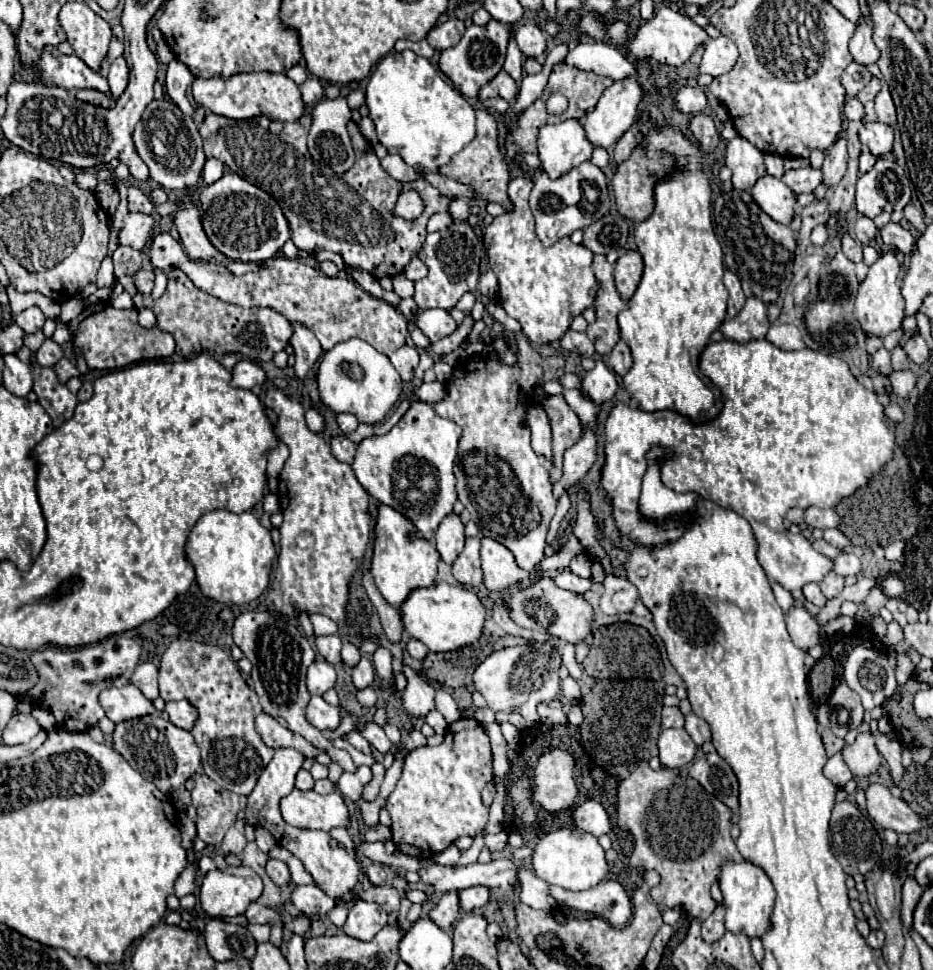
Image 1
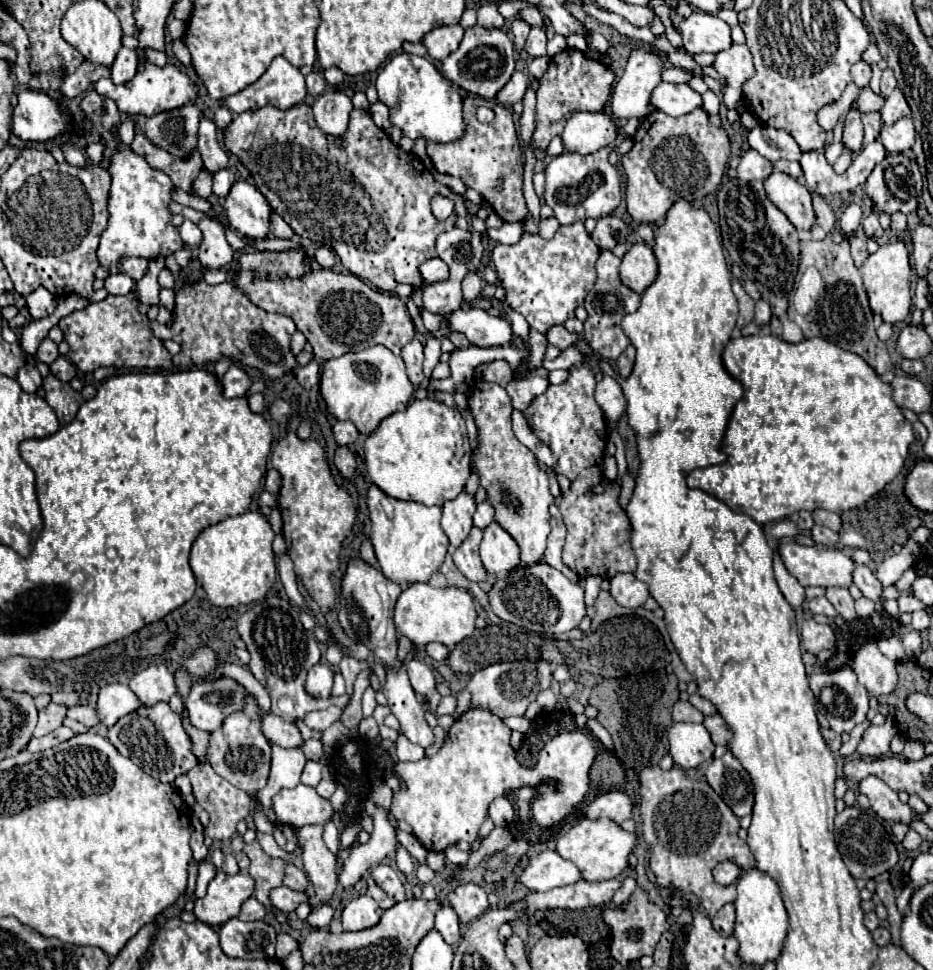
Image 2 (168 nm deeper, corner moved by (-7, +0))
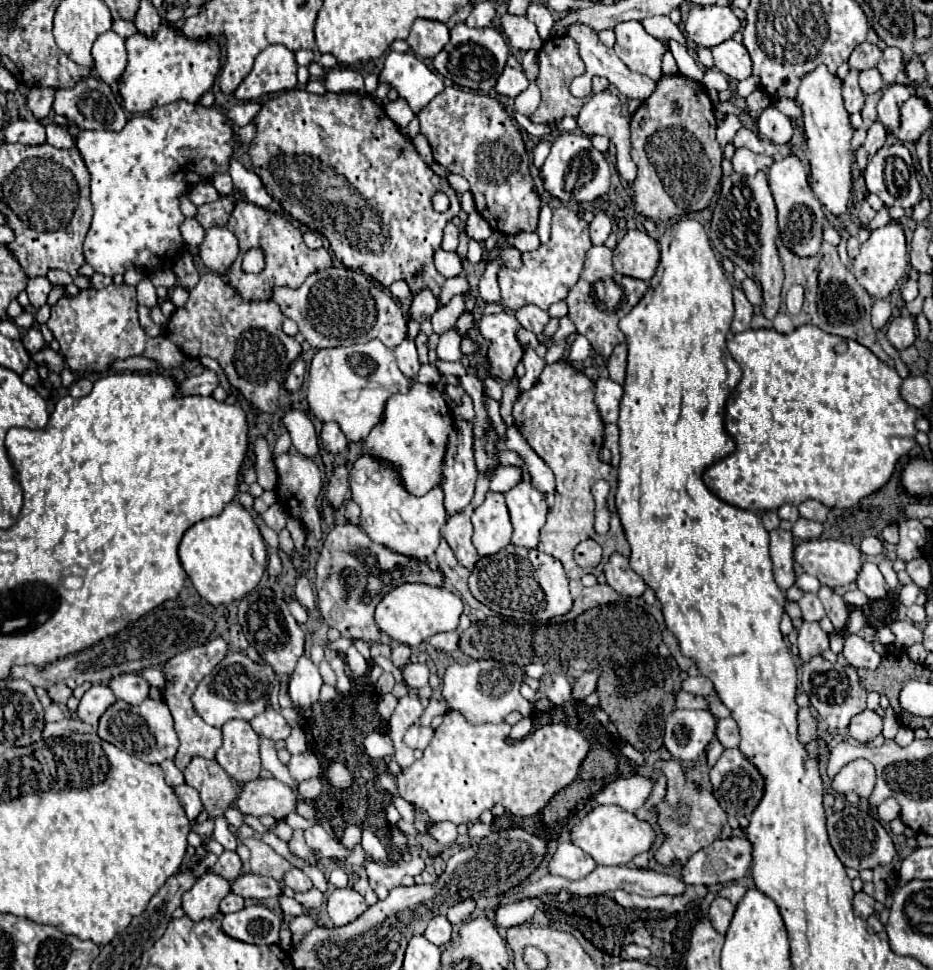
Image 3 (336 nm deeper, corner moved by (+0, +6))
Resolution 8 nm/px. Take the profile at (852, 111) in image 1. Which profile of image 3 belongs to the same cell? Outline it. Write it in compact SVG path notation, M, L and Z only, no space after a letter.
M873 67L873 69L869 69L869 71L861 71L861 75L859 75L859 85L861 85L863 93L869 95L869 93L879 91L885 83L883 83L883 79L881 79L881 73Z

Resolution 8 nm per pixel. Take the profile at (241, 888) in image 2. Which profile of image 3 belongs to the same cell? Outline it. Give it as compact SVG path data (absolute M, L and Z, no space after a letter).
M209 871L201 875L189 891L185 891L181 907L189 919L201 921L219 913L219 903L229 891L229 881Z

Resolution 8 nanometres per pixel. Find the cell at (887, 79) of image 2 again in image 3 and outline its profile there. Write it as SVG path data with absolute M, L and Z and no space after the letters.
M887 47L883 51L883 57L881 57L879 65L877 65L877 69L881 71L883 81L887 85L895 83L895 77L897 77L897 73L903 71L903 67L905 67L903 65L903 55L901 55L901 51L897 51L897 47Z

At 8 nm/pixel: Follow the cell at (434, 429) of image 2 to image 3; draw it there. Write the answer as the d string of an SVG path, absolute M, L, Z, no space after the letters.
M413 383L409 393L393 395L387 401L385 415L381 423L367 437L365 447L371 455L389 461L399 471L405 489L411 495L425 495L441 479L445 447L451 431L453 431L453 417L435 385Z

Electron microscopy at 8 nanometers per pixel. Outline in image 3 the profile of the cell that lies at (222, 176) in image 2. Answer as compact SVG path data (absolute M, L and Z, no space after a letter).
M227 173L215 175L215 177L211 179L211 183L213 183L213 187L219 191L219 195L223 195L223 197L233 193L233 181L231 181L231 177L229 177Z

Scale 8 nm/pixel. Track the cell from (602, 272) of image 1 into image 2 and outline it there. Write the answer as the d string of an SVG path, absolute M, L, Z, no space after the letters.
M612 251L600 253L600 257L596 261L596 271L598 271L598 281L584 301L584 307L588 311L588 321L584 323L584 335L596 355L600 355L602 359L614 361L630 345L630 339L624 335L624 331L620 327L620 319L626 313L632 313L638 309L640 295L634 293L632 289L624 287L622 281L618 279L618 257L614 257Z

